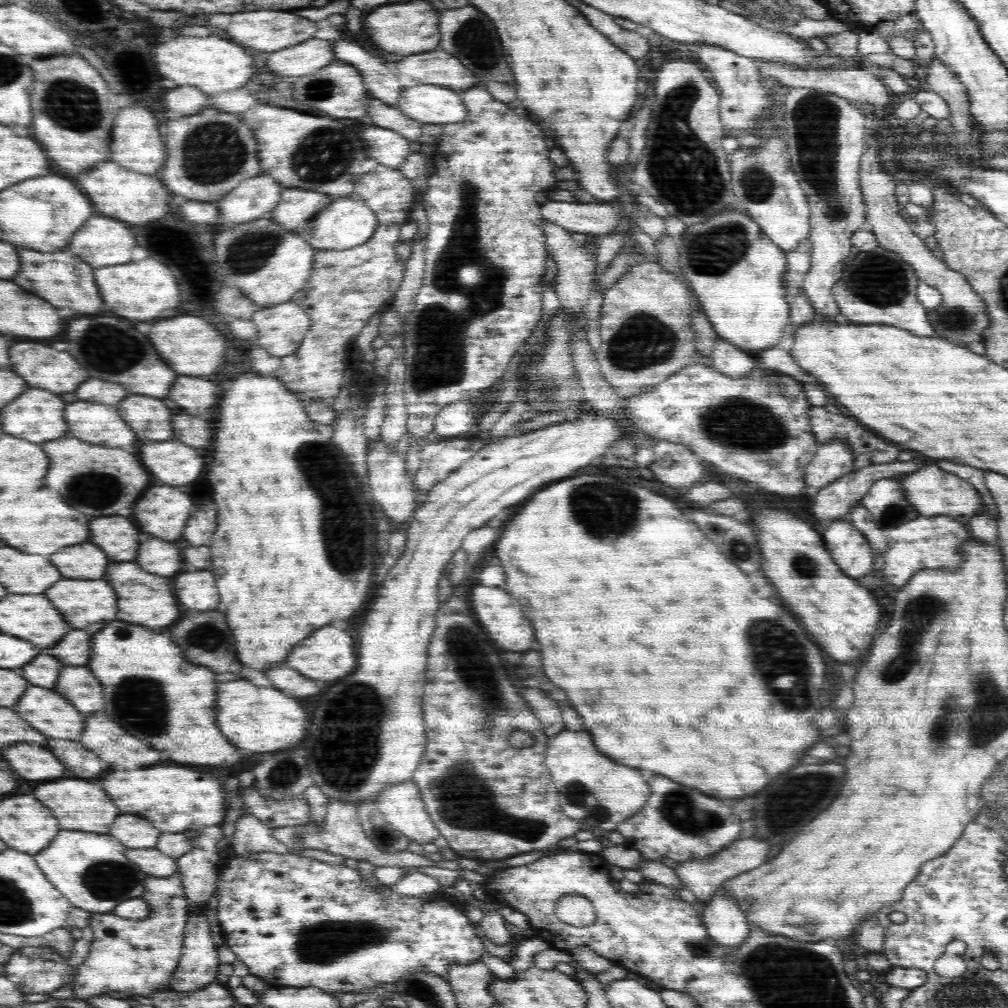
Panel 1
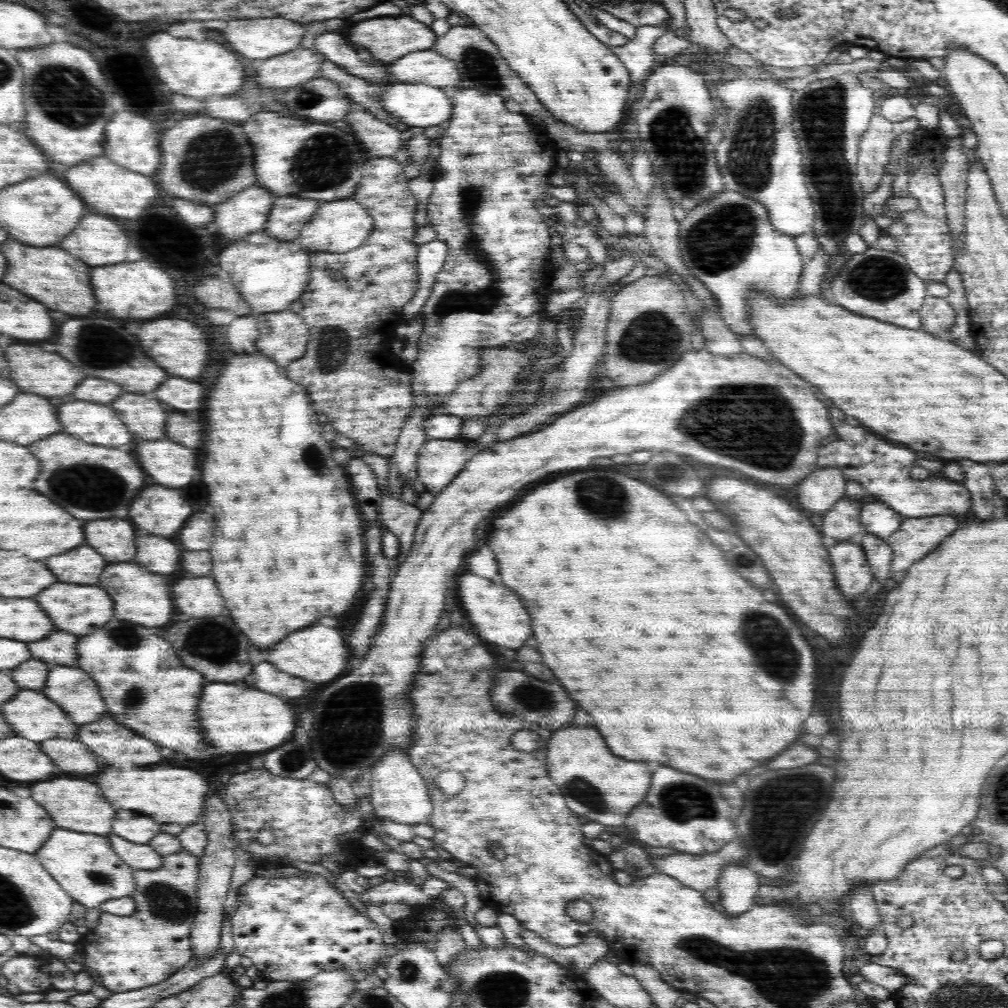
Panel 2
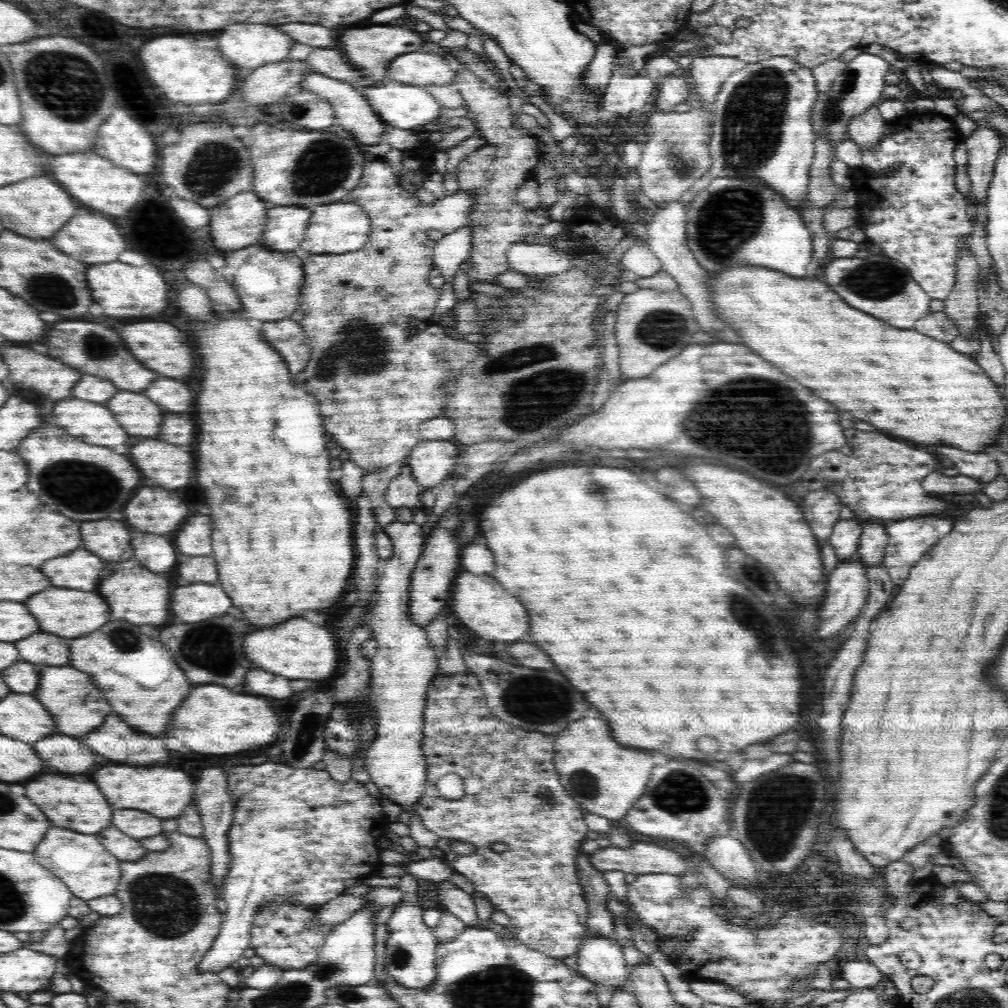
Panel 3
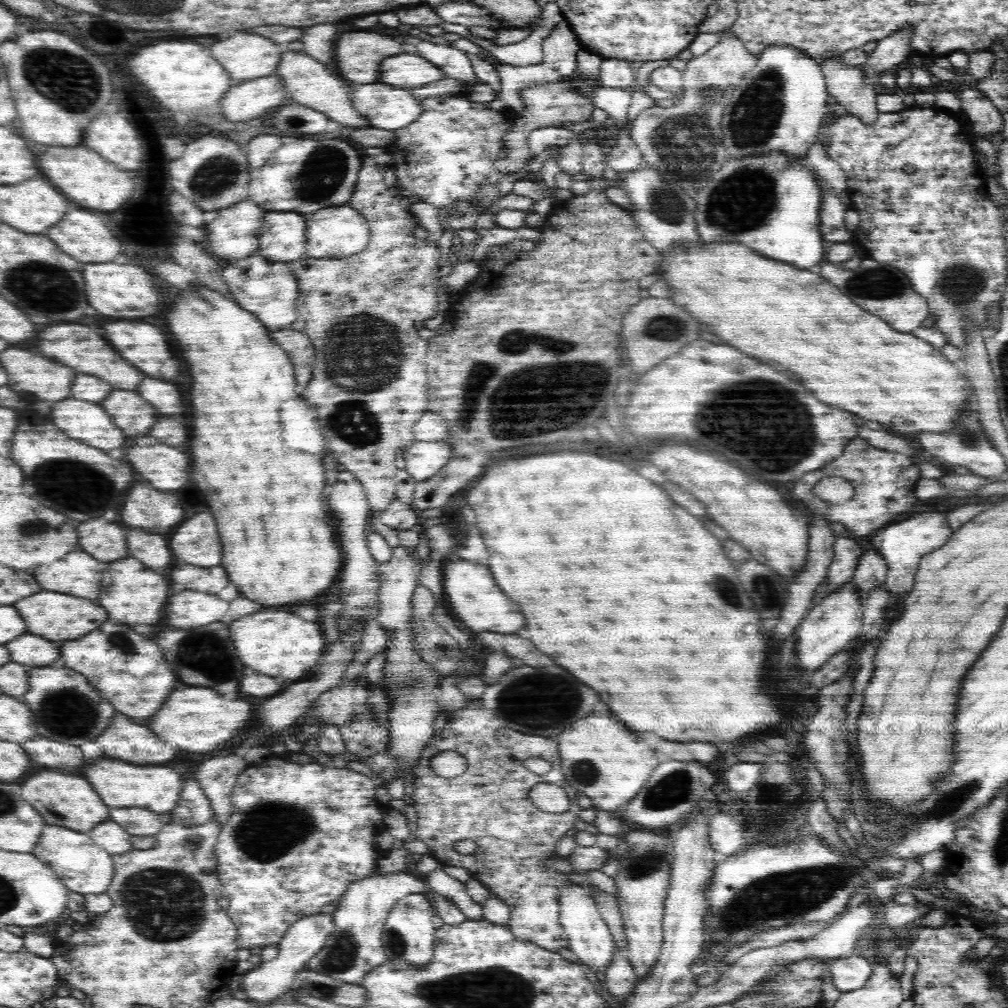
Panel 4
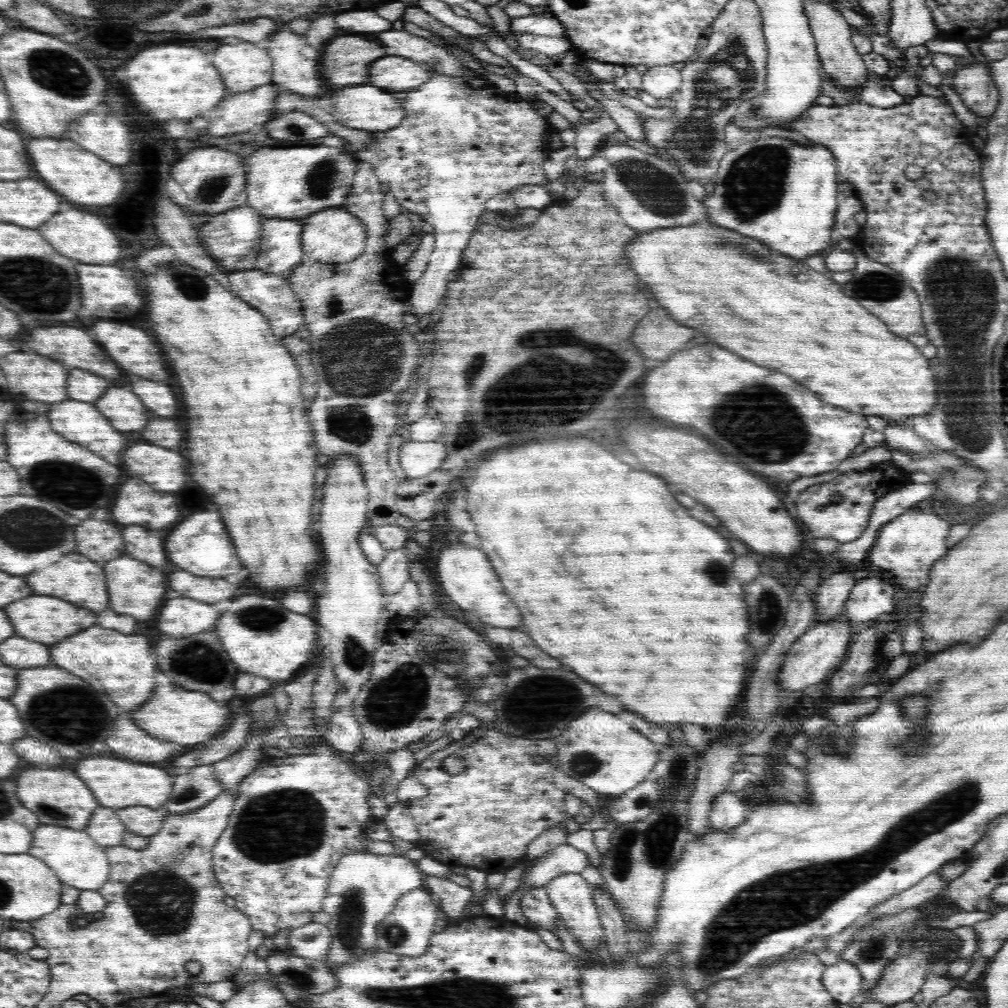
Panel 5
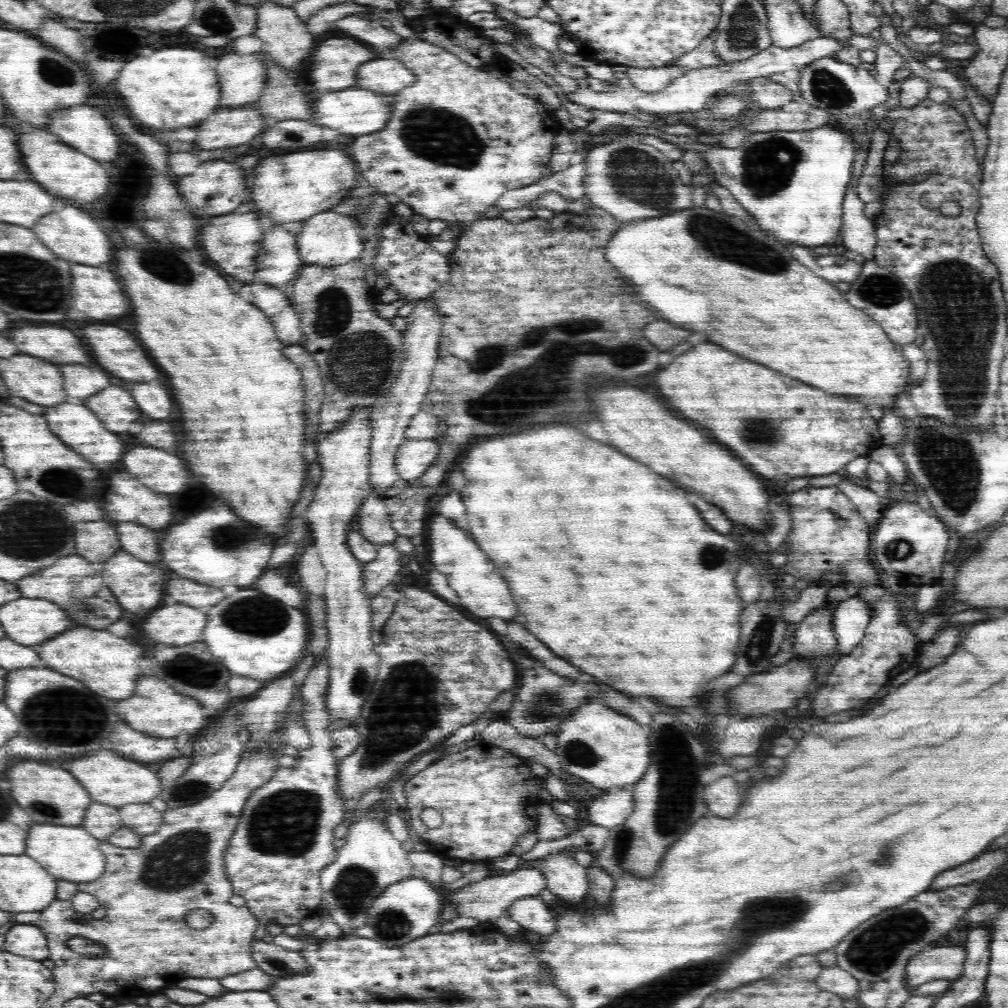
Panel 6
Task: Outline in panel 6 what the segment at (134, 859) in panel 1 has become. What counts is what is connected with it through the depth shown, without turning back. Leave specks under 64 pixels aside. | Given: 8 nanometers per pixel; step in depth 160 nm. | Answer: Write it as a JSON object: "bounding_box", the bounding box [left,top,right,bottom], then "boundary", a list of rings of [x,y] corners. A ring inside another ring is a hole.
{"bounding_box":[82,801,123,841],"boundary":[[[93,801],[86,809],[82,824],[94,838],[106,841],[115,830],[123,826],[118,807]]]}

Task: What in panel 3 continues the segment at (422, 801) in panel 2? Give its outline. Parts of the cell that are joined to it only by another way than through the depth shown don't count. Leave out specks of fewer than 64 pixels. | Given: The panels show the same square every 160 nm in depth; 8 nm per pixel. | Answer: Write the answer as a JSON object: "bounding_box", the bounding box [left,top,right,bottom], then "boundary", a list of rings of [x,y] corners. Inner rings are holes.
{"bounding_box":[364,521,438,808],"boundary":[[[391,521],[382,530],[392,541],[393,553],[390,558],[383,560],[380,568],[375,603],[370,614],[369,626],[377,642],[377,653],[371,658],[371,680],[369,685],[374,693],[374,708],[376,708],[376,740],[370,750],[366,752],[364,766],[369,772],[372,783],[376,784],[390,800],[398,802],[400,806],[412,808],[418,798],[424,794],[424,788],[429,789],[427,780],[427,764],[423,760],[423,700],[427,691],[427,684],[435,667],[438,666],[435,647],[430,643],[426,630],[410,619],[408,602],[410,602],[410,574],[422,554],[422,540],[425,537],[422,527],[414,522]]]}

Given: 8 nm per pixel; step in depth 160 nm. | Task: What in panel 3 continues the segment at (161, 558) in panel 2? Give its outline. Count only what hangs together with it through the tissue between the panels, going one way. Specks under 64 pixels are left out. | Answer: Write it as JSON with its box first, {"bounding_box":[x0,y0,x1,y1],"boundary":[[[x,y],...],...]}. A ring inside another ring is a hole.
{"bounding_box":[132,534,178,572],"boundary":[[[136,534],[132,538],[132,546],[134,546],[134,558],[148,570],[164,572],[164,570],[172,570],[176,566],[178,558],[176,558],[175,544],[166,540],[164,536]]]}

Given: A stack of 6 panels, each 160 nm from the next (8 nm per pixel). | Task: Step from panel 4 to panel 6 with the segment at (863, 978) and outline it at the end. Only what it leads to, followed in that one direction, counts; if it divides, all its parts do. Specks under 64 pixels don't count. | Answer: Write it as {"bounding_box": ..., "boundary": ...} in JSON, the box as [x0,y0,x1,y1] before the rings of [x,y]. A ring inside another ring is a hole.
{"bounding_box":[815,965,860,999],"boundary":[[[838,965],[824,968],[815,980],[821,990],[836,994],[844,999],[856,999],[860,992],[858,980]]]}

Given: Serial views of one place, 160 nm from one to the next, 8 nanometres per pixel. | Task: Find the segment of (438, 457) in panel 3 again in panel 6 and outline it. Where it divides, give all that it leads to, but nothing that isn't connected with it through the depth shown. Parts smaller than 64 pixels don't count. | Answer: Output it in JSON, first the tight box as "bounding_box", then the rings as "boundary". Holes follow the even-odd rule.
{"bounding_box":[395,439,440,480],"boundary":[[[407,439],[398,447],[395,458],[395,469],[401,480],[420,478],[437,460],[440,451],[438,441],[434,439]]]}

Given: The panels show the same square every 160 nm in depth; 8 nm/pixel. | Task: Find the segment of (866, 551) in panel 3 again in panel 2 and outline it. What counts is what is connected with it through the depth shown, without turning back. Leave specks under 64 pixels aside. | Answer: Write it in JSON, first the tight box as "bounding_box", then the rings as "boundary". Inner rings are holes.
{"bounding_box":[861,499,902,539],"boundary":[[[875,499],[864,501],[861,508],[862,531],[884,539],[898,530],[902,518],[893,508]]]}

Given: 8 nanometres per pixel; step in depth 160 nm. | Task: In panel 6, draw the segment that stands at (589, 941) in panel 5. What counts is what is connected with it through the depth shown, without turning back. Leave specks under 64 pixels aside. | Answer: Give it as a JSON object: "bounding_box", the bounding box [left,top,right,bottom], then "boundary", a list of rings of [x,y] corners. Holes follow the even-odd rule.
{"bounding_box":[523,853,589,904],"boundary":[[[552,853],[542,859],[524,861],[523,866],[539,870],[545,876],[548,890],[563,902],[580,904],[589,894],[585,868],[572,856]]]}

